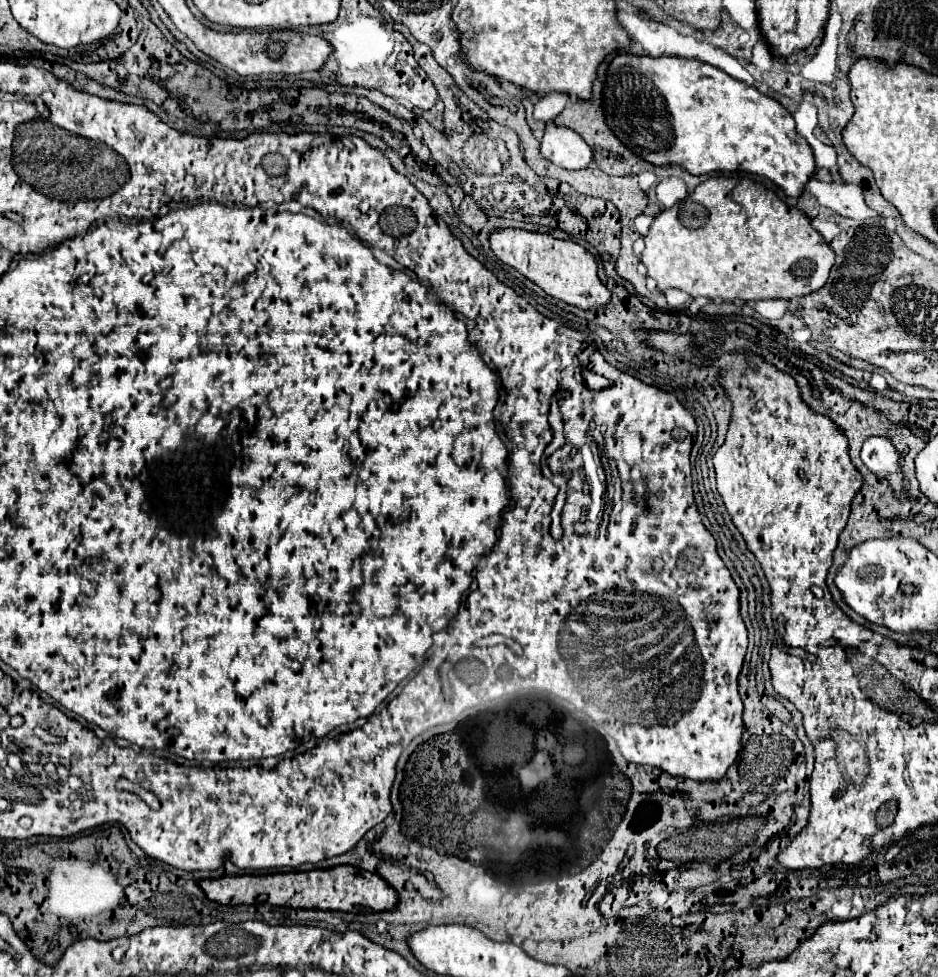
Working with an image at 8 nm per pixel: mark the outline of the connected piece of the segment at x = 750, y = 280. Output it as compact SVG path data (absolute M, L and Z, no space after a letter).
M710 177L700 183L684 203L676 203L676 207L662 211L654 219L644 241L646 249L640 261L646 265L648 277L656 279L660 291L676 287L690 297L724 301L792 299L822 289L834 265L834 251L824 237L812 229L810 219L800 209L788 207L762 183L738 177Z

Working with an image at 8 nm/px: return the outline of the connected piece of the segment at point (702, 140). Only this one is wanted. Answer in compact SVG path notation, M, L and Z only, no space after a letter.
M636 55L614 57L604 87L604 109L606 123L612 125L618 139L652 165L674 163L686 167L692 175L706 175L712 171L744 171L770 179L790 197L800 197L806 183L816 173L812 147L802 135L798 135L792 115L778 101L762 95L756 87L732 79L728 73L696 59L654 59Z

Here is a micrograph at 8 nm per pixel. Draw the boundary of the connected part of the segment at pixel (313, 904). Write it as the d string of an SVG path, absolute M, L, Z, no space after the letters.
M340 865L332 869L314 871L290 871L290 873L270 873L270 875L230 875L220 879L202 879L198 885L204 889L208 899L224 905L254 903L258 899L270 905L286 905L296 909L336 909L346 913L364 911L386 911L396 907L396 891L386 885L386 881L368 871L356 869L352 865Z

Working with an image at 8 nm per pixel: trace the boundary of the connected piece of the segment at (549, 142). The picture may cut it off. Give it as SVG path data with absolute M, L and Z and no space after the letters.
M552 121L546 125L546 133L540 145L542 155L562 169L586 169L594 153L590 145L568 127L556 127Z

